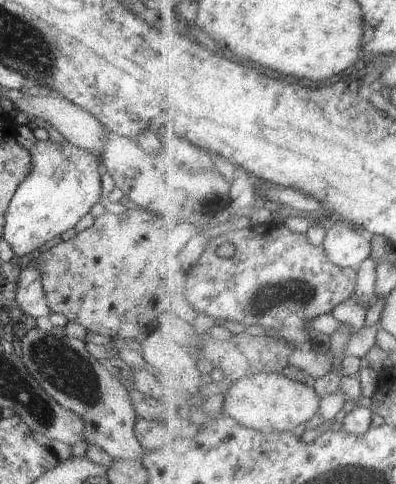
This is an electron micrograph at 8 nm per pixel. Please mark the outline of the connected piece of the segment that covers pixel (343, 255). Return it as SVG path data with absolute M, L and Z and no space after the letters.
M338 222L328 225L323 245L334 263L357 270L367 259L372 258L374 251L374 244L366 234L353 226L341 225Z

